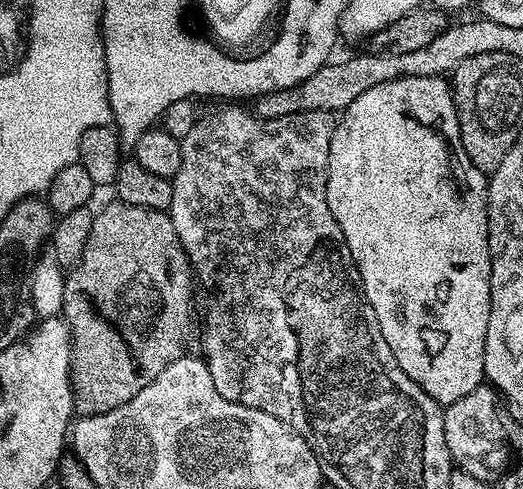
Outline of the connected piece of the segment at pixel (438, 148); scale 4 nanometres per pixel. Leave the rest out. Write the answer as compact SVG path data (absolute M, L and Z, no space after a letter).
M403 75L401 79L374 85L374 89L366 89L362 97L354 97L354 101L350 101L332 128L327 207L346 237L346 245L352 254L354 270L364 297L374 309L378 329L382 329L382 337L386 337L386 345L390 345L402 373L406 373L410 381L414 381L435 403L441 405L458 401L466 397L466 393L474 393L474 389L485 382L484 346L486 325L490 321L492 272L492 254L488 244L488 180L489 176L472 166L470 157L466 157L466 149L460 140L460 122L452 96L452 84L439 75Z

